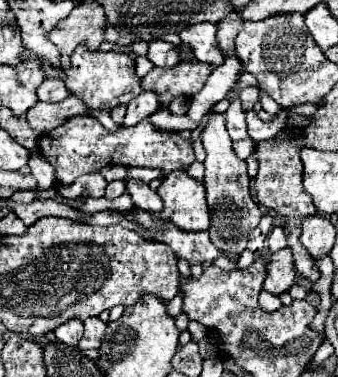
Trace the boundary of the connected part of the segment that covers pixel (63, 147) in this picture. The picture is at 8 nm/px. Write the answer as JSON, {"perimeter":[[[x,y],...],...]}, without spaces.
{"perimeter":[[[74,115],[40,139],[40,151],[46,157],[46,161],[52,163],[56,171],[56,181],[62,185],[70,185],[74,183],[76,177],[94,173],[104,165],[114,165],[114,163],[124,167],[160,169],[162,175],[166,177],[170,171],[176,169],[186,171],[194,161],[190,139],[184,139],[172,131],[156,129],[150,119],[144,119],[130,129],[120,127],[116,131],[108,131],[88,115]]]}

